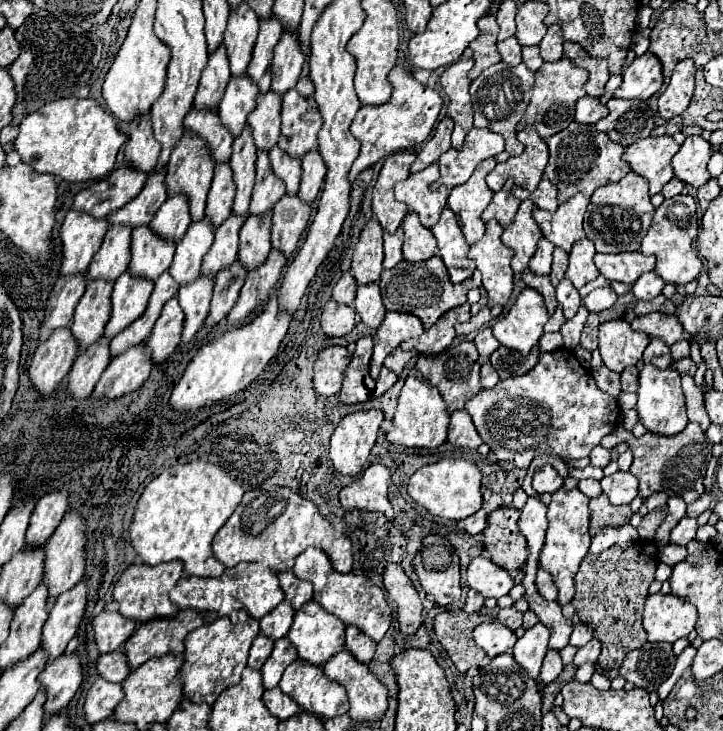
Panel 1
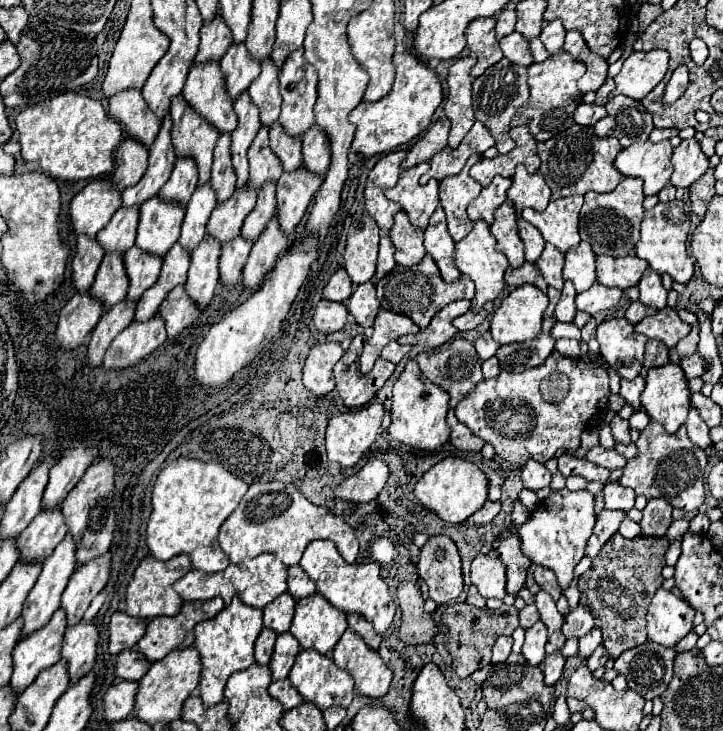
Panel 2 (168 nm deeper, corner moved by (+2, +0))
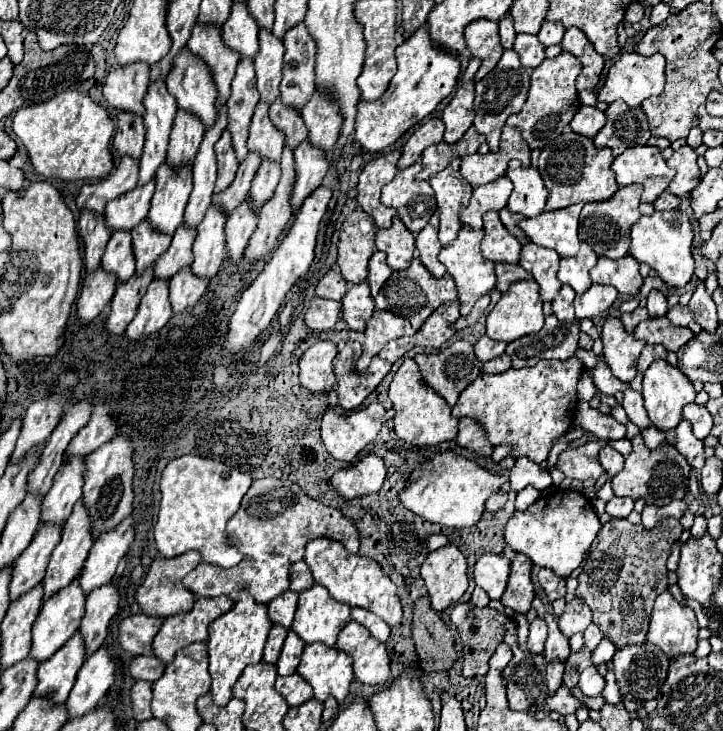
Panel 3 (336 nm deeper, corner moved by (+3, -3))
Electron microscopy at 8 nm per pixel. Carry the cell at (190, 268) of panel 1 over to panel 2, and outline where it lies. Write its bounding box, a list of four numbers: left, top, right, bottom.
[178,183,216,251]

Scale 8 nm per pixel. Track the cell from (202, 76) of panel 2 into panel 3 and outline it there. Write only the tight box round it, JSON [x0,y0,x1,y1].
[187,26,239,108]

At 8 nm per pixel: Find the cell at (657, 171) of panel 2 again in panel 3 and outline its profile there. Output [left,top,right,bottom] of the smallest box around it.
[611,146,675,202]

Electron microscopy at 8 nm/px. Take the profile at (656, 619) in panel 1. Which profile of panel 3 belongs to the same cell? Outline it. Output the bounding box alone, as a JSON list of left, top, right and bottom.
[647,590,697,658]

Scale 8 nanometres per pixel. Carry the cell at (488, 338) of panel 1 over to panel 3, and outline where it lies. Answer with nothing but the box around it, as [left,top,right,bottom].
[475,336,505,362]

